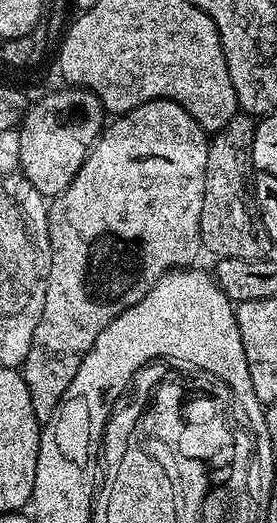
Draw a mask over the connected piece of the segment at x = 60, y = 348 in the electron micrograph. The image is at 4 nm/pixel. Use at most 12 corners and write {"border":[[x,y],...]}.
{"border":[[174,100],[102,127],[49,204],[20,369],[55,414],[95,338],[202,255],[210,137]]}

